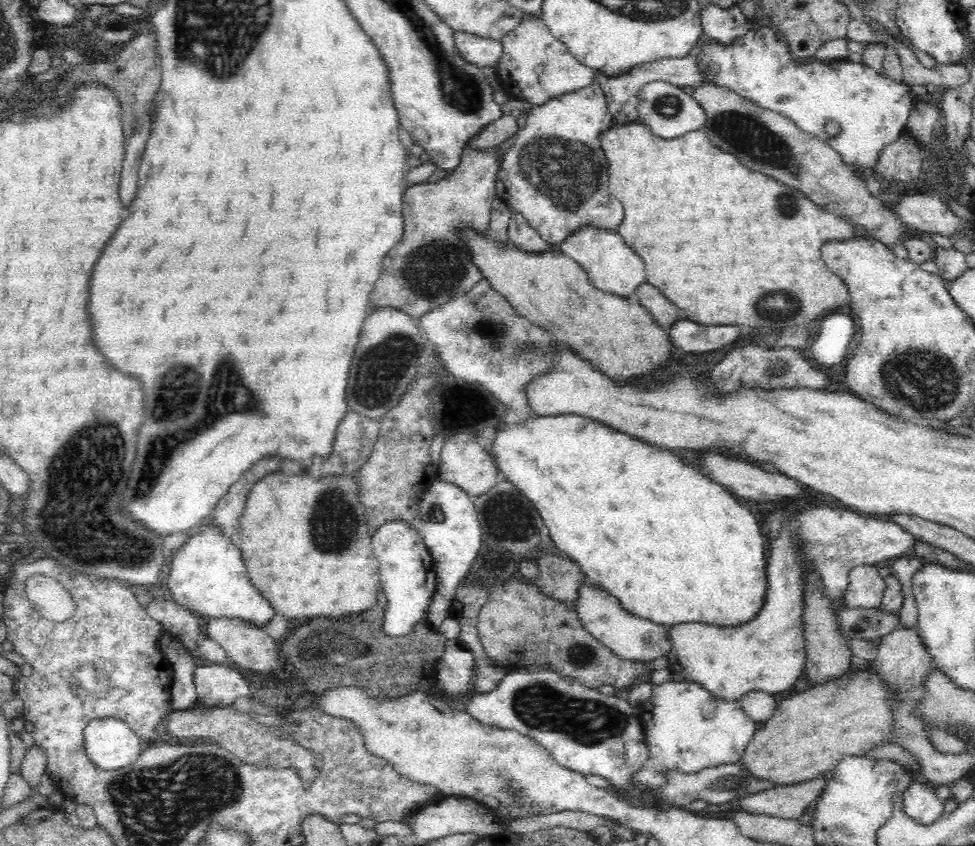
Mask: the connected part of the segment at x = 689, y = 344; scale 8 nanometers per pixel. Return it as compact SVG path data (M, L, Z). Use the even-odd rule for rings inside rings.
M683 316L668 329L673 346L690 352L704 354L722 349L740 338L740 328L732 325L709 327Z

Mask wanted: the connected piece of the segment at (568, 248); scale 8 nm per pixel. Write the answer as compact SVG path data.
M583 227L558 244L556 248L580 264L588 274L592 286L604 292L634 298L636 289L640 284L646 283L644 260L624 242L617 231Z

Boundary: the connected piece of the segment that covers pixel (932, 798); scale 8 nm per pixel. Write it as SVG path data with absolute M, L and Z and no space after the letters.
M921 779L912 782L901 795L903 811L918 824L933 824L943 815L944 801L936 795L934 787Z

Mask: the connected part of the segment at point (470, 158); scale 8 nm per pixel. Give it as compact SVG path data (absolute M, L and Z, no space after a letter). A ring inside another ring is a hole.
M498 146L490 150L474 150L467 147L458 168L443 179L435 183L408 185L403 194L405 230L402 240L383 258L380 278L371 290L367 312L373 311L376 307L392 307L417 320L432 308L440 307L448 300L452 300L452 296L468 292L484 278L480 268L472 261L467 242L459 235L461 229L468 228L474 229L480 235L488 236L492 201L498 197L495 189L500 168L500 164L496 163L499 156L496 154L497 149Z

